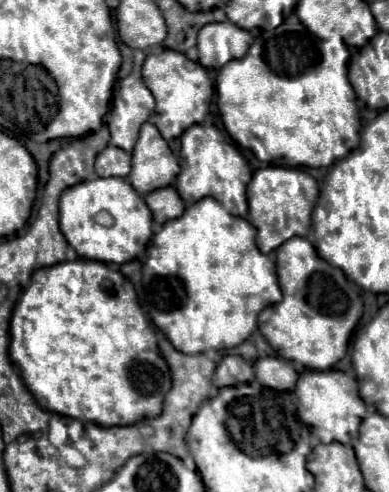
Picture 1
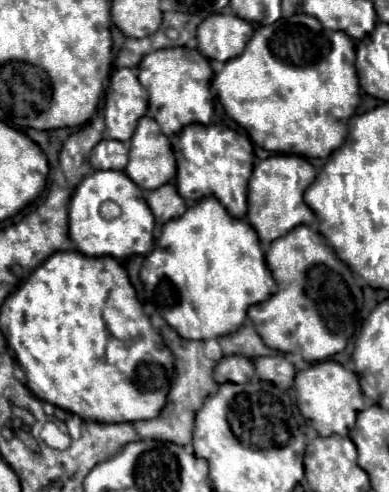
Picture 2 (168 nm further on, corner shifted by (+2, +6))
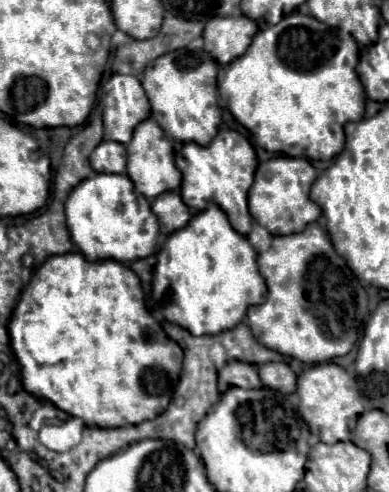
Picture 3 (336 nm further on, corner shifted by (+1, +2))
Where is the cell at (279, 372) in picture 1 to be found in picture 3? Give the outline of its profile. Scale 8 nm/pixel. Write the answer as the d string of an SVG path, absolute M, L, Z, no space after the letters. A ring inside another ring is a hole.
M284 362L262 364L262 366L258 366L258 374L260 374L262 384L276 392L292 394L296 390L296 374Z

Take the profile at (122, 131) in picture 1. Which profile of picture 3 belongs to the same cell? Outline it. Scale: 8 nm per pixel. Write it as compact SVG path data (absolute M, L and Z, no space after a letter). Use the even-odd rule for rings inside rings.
M113 74L98 89L98 101L103 108L104 139L114 140L120 144L128 144L130 136L134 134L136 124L150 116L150 102L144 94L144 88L136 76Z

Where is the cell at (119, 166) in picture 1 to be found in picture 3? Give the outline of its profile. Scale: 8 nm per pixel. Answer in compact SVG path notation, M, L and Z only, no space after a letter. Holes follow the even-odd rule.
M104 140L90 154L90 164L96 172L126 172L126 148L118 142Z

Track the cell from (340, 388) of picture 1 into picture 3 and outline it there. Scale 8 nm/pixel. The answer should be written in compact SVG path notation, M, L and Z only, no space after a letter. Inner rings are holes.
M334 362L314 364L298 376L298 396L302 418L312 434L316 434L326 444L350 440L350 432L354 430L356 420L364 412L362 396L352 374L348 374L342 366Z

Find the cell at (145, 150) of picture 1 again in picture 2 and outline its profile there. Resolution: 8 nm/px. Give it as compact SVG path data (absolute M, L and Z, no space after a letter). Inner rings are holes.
M143 116L139 120L139 126L131 138L131 146L129 146L129 164L125 168L125 174L141 188L141 190L153 190L159 188L161 184L173 182L175 180L175 172L177 172L177 162L171 150L171 142L169 138L161 132L159 124L149 118Z

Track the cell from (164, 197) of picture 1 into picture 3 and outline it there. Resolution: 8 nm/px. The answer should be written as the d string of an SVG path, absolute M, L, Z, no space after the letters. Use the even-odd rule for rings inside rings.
M164 192L162 196L156 196L152 200L152 212L158 216L162 234L172 234L174 230L186 226L192 218L190 208L182 202L178 192Z

